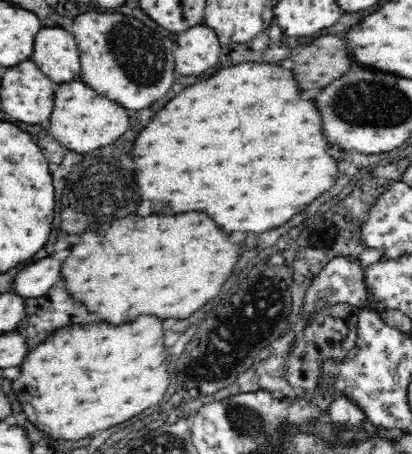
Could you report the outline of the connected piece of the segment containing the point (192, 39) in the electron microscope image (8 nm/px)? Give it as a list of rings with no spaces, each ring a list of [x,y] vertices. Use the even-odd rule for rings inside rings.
[[[193,26],[177,38],[175,64],[177,72],[183,76],[197,76],[207,68],[217,64],[219,58],[219,38],[209,26]]]

